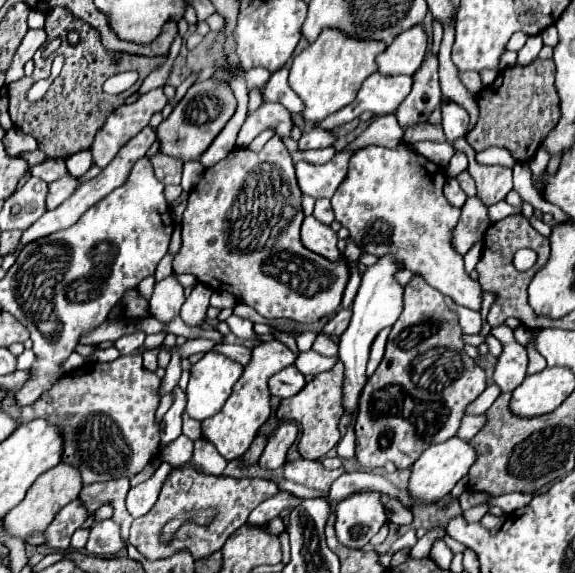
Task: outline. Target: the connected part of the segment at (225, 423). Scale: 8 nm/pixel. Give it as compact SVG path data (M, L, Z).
M271 340L271 342L261 342L253 348L251 352L251 360L247 366L243 366L243 374L241 374L241 380L235 382L233 386L233 392L231 396L227 398L227 402L223 404L223 408L211 416L209 420L203 422L203 434L209 442L215 444L215 448L219 450L219 454L225 458L225 460L235 460L239 458L251 444L251 440L255 438L259 426L269 418L271 414L271 406L269 406L269 388L267 388L267 380L291 366L295 362L295 354L285 346L281 344L279 340Z

